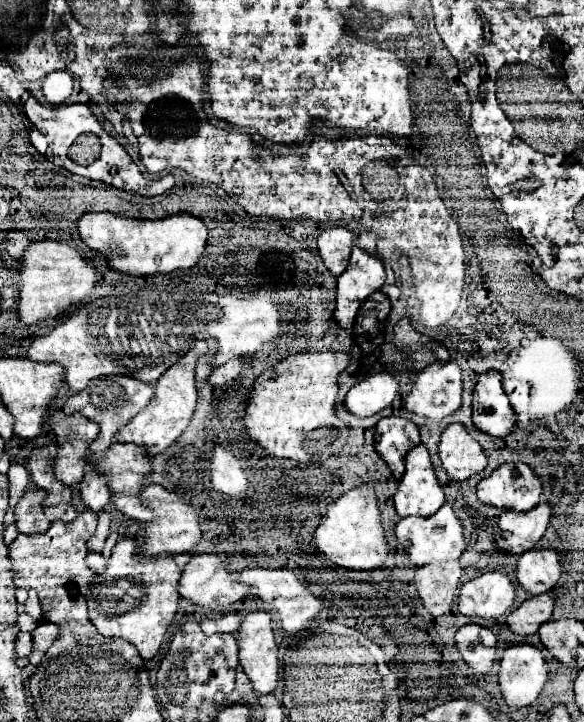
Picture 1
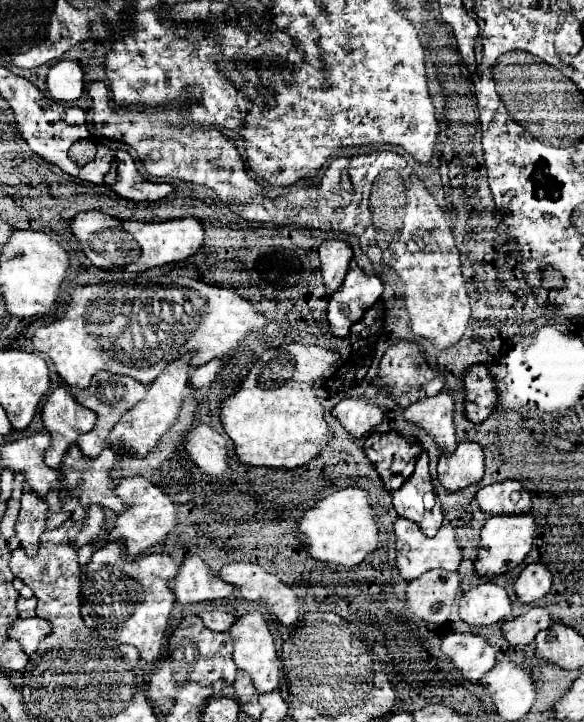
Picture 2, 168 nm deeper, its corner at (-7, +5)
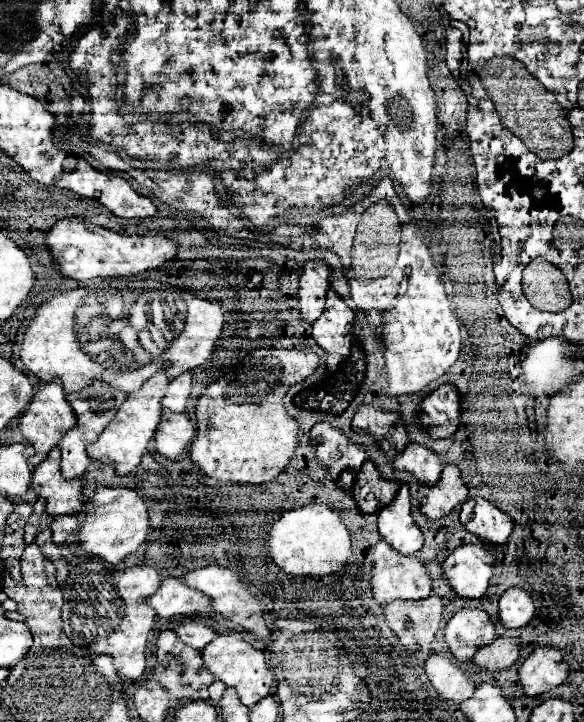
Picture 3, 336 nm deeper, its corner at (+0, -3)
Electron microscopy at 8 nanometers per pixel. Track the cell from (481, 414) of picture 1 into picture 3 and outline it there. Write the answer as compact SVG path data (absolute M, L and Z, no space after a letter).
M452 384L430 392L418 406L418 424L428 436L450 438L460 422L460 396Z

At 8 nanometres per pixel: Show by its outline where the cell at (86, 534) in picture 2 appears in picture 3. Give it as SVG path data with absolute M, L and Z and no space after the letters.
M56 516L50 524L52 542L62 544L66 540L66 536L74 532L74 528L78 528L78 518L76 516Z

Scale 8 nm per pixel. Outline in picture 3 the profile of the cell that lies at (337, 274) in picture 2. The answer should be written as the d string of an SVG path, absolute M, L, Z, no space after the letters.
M306 262L300 284L298 284L298 300L300 300L300 318L306 322L314 322L324 308L324 298L328 292L328 276L330 268L324 262Z

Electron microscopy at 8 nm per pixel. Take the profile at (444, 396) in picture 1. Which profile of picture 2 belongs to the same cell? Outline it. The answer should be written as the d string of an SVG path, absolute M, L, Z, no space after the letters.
M443 390L433 398L419 400L405 410L405 418L419 424L427 434L431 434L443 452L453 452L457 446L453 414L455 408L451 390Z

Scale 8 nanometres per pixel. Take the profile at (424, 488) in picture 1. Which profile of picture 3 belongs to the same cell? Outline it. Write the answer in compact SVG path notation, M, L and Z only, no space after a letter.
M406 484L400 486L392 504L388 504L380 510L378 532L380 532L382 540L386 540L396 552L402 552L404 556L416 554L422 548L424 536L422 536L420 528L412 522L410 492L408 492Z

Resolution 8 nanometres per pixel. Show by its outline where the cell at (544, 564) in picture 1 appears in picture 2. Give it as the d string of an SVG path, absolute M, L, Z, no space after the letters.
M533 562L527 564L515 580L515 594L519 602L535 602L551 590L551 584L553 574L547 570L547 566L541 562Z

